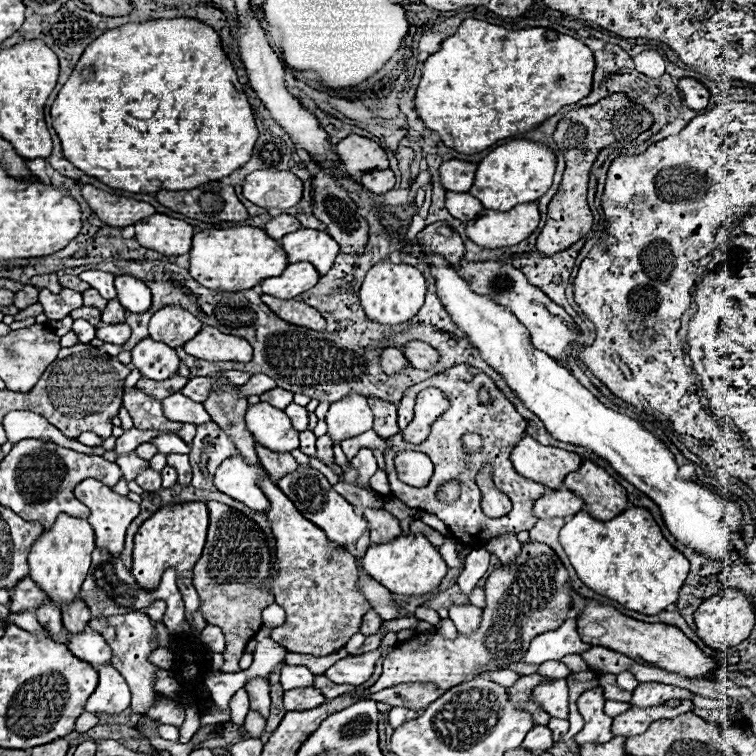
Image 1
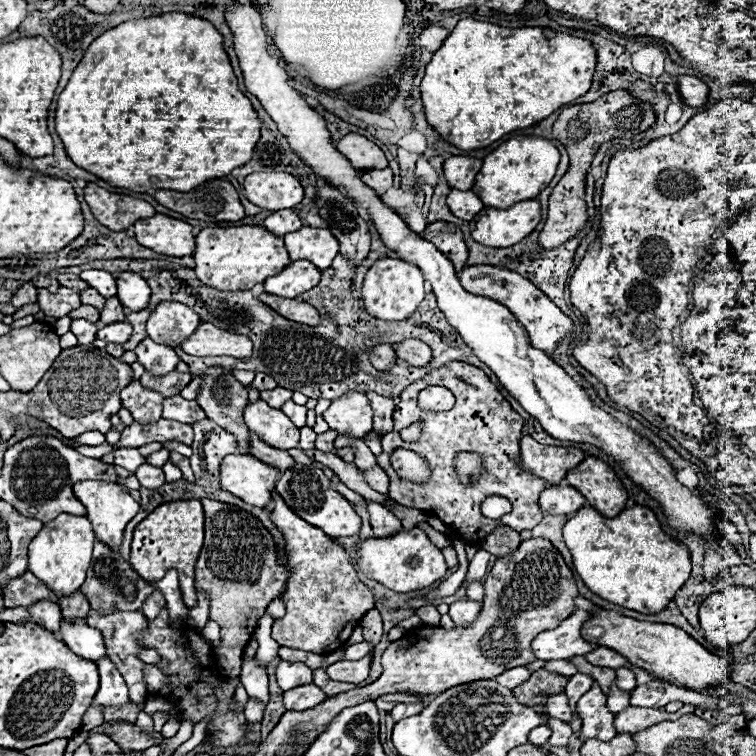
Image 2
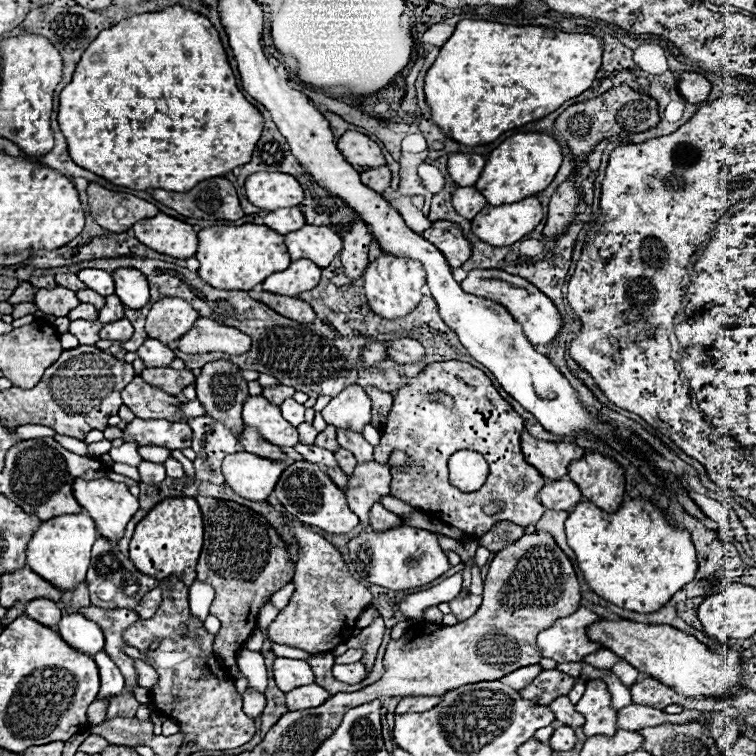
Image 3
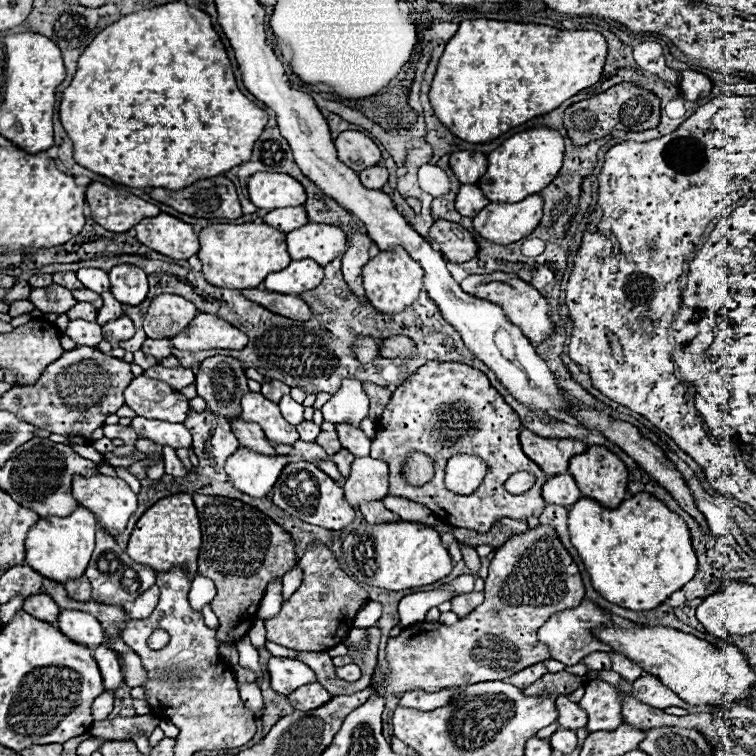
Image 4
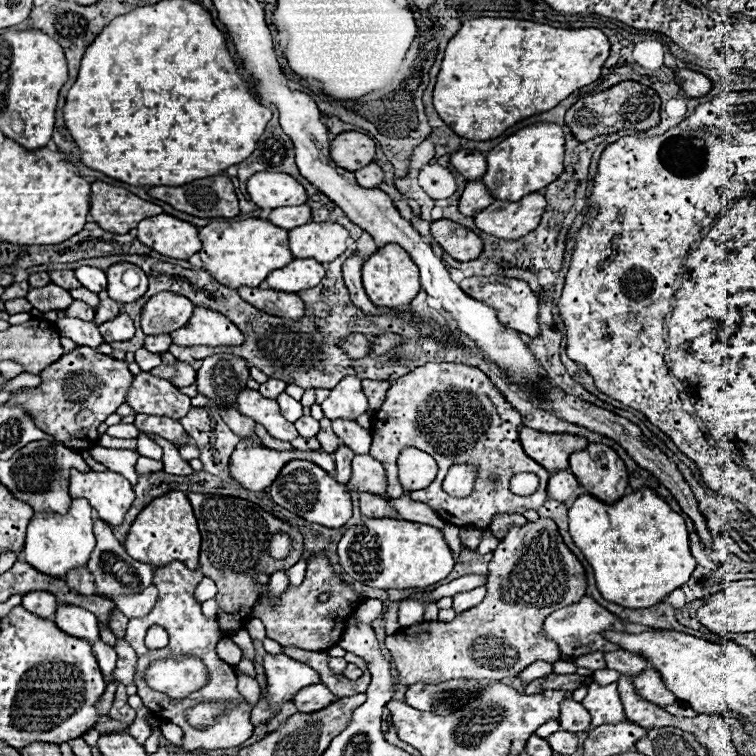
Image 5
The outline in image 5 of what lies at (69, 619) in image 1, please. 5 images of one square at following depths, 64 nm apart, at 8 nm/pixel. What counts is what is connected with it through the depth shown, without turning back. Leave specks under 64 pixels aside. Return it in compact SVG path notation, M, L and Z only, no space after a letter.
M80 566L80 568L72 568L68 570L68 574L64 576L66 584L70 588L74 588L76 592L80 594L94 594L94 576L90 574L90 570L86 566Z

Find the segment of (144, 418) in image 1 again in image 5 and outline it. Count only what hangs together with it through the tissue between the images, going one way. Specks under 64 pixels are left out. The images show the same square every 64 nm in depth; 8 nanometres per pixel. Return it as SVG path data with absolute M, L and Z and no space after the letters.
M140 372L132 388L128 390L126 402L138 412L148 416L172 416L174 420L180 420L188 414L190 398L184 396L178 386L174 386L166 378L158 378L150 372Z

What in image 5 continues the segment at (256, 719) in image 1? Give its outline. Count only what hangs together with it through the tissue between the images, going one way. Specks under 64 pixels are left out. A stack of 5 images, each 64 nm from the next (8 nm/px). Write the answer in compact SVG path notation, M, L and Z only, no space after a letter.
M236 666L236 674L238 674L238 690L240 690L240 694L244 698L248 698L250 704L256 704L258 698L260 698L260 686L258 686L256 678L250 678L244 672L240 672L238 666Z

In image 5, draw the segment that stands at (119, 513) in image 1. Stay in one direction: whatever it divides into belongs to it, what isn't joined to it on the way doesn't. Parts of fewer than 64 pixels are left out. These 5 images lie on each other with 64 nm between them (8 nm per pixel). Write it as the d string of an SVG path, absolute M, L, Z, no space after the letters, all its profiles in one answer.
M70 470L70 496L86 498L98 516L118 526L134 502L132 484L118 472L78 472Z

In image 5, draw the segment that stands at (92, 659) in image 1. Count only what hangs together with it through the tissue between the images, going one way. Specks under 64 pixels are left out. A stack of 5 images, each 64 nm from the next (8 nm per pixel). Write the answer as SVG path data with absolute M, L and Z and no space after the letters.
M58 604L54 622L60 630L64 630L70 636L84 638L88 642L98 640L98 620L92 612L72 606L72 604Z

